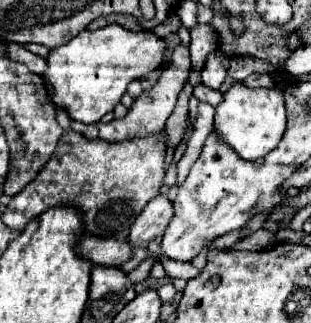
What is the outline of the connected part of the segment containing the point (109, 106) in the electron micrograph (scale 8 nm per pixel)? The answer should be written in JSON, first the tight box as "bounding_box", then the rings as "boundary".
{"bounding_box":[41,24,165,124],"boundary":[[[109,24],[93,32],[83,30],[83,34],[77,34],[75,38],[71,38],[71,42],[51,50],[47,56],[47,68],[41,76],[45,80],[45,90],[49,94],[49,100],[53,102],[55,108],[63,108],[71,120],[77,120],[83,124],[95,124],[107,112],[113,112],[115,104],[119,104],[131,80],[139,80],[141,76],[161,66],[163,50],[165,50],[165,42],[151,32],[129,32],[119,24]]]}

